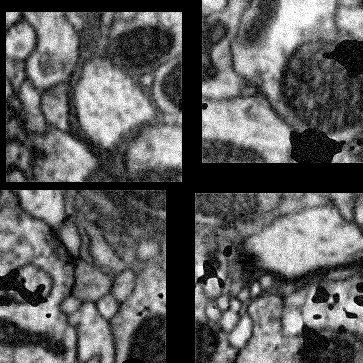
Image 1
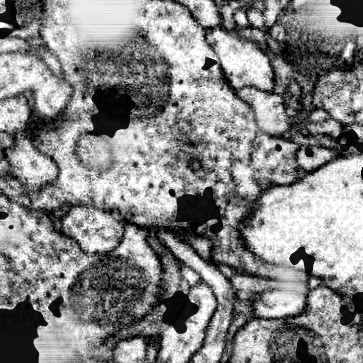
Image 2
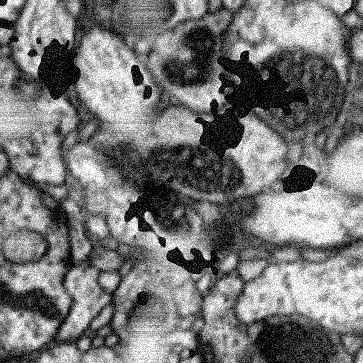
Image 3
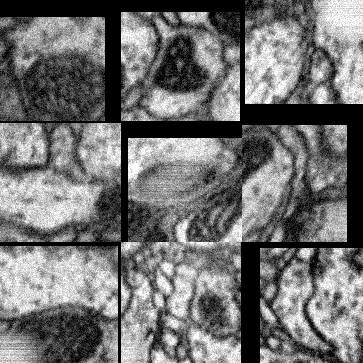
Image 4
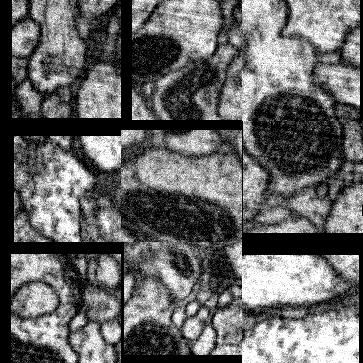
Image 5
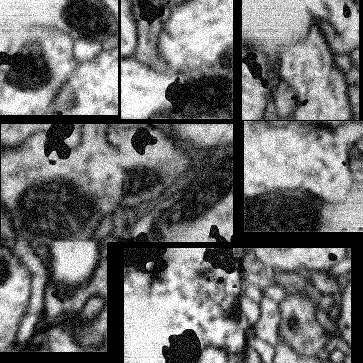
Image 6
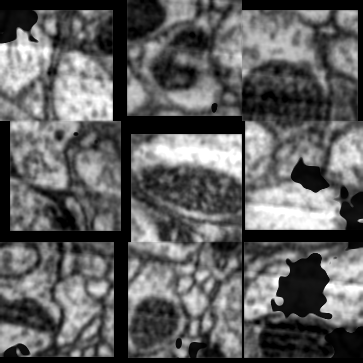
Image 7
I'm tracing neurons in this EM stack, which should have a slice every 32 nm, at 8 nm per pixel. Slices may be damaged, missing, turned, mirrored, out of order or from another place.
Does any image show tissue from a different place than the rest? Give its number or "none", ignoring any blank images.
2

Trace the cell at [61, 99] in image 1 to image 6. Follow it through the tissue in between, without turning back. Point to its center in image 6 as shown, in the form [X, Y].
[286, 101]

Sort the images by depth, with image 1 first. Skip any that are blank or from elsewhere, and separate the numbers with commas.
1, 5, 7, 3, 4, 6

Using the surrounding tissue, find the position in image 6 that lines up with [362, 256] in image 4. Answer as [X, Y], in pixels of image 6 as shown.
[201, 270]

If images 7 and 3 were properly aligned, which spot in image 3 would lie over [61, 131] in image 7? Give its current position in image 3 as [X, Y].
[60, 126]

